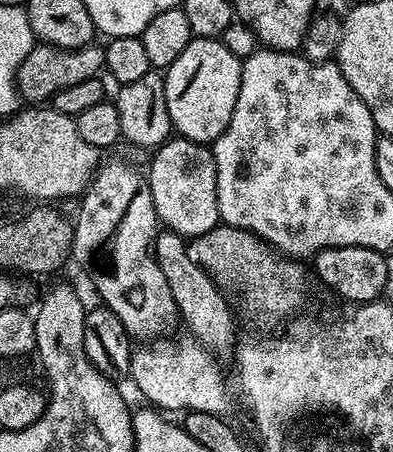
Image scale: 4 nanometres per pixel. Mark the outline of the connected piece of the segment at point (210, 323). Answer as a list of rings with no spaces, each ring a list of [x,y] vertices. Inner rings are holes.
[[[157,231],[156,261],[158,270],[162,270],[166,283],[170,285],[170,294],[174,294],[179,319],[183,323],[185,320],[192,331],[189,333],[213,354],[228,351],[231,353],[237,347],[238,339],[236,340],[236,320],[232,317],[231,306],[228,305],[229,297],[225,289],[215,284],[210,273],[196,261],[189,241],[176,232]]]

